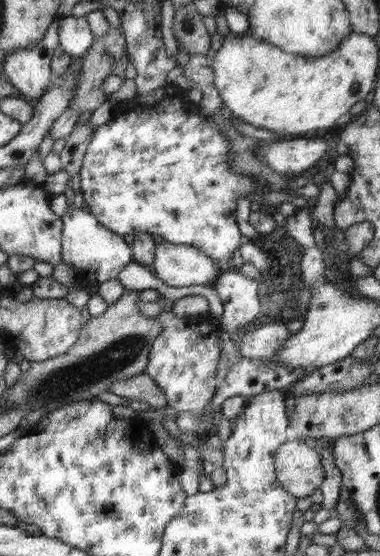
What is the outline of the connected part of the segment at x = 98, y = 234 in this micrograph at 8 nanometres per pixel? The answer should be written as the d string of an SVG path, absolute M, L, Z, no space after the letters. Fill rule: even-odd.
M73 203L63 215L63 262L77 271L77 281L83 286L117 279L117 275L133 261L131 244L121 235L103 226L95 215Z

